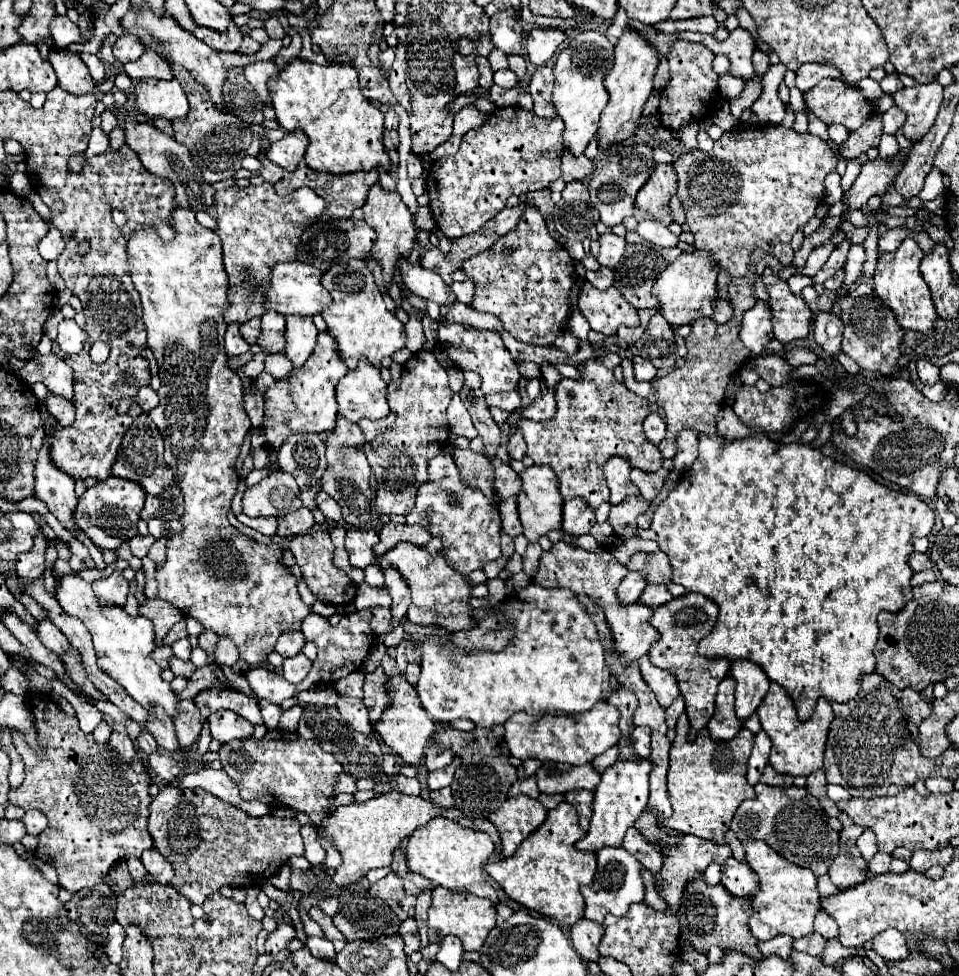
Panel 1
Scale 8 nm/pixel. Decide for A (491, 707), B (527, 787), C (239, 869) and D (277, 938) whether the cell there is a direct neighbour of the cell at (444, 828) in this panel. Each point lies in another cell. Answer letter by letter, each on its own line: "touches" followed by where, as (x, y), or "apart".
A: apart
B: apart
C: apart
D: apart

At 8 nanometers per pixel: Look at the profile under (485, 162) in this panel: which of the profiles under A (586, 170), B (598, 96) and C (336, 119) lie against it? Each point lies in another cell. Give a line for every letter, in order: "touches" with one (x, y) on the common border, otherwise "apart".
A: touches (561, 165)
B: touches (561, 131)
C: apart

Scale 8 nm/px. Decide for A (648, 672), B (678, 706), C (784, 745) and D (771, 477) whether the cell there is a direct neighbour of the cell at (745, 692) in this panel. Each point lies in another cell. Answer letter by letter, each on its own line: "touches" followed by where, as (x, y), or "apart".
A: apart
B: apart
C: touches (764, 697)
D: touches (756, 665)

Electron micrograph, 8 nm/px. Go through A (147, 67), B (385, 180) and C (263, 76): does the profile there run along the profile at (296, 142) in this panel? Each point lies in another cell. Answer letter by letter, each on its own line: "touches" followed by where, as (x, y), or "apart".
A: apart
B: apart
C: apart

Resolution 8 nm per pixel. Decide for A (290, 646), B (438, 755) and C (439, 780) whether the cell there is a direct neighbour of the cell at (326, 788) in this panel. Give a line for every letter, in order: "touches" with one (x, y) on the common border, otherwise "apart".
A: apart
B: apart
C: apart

